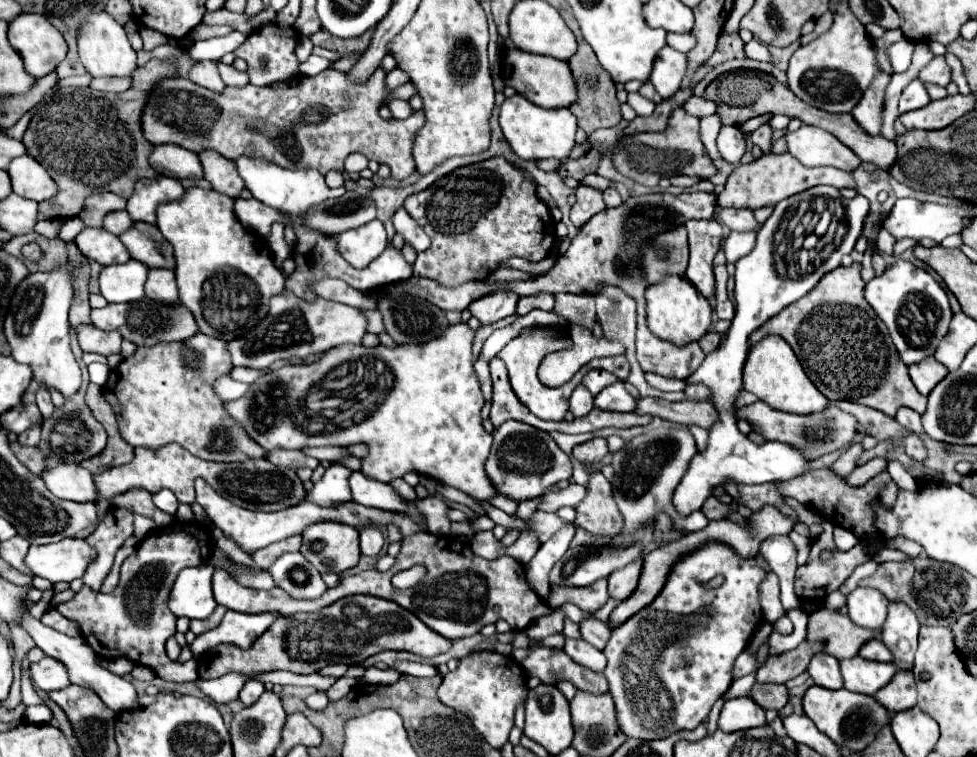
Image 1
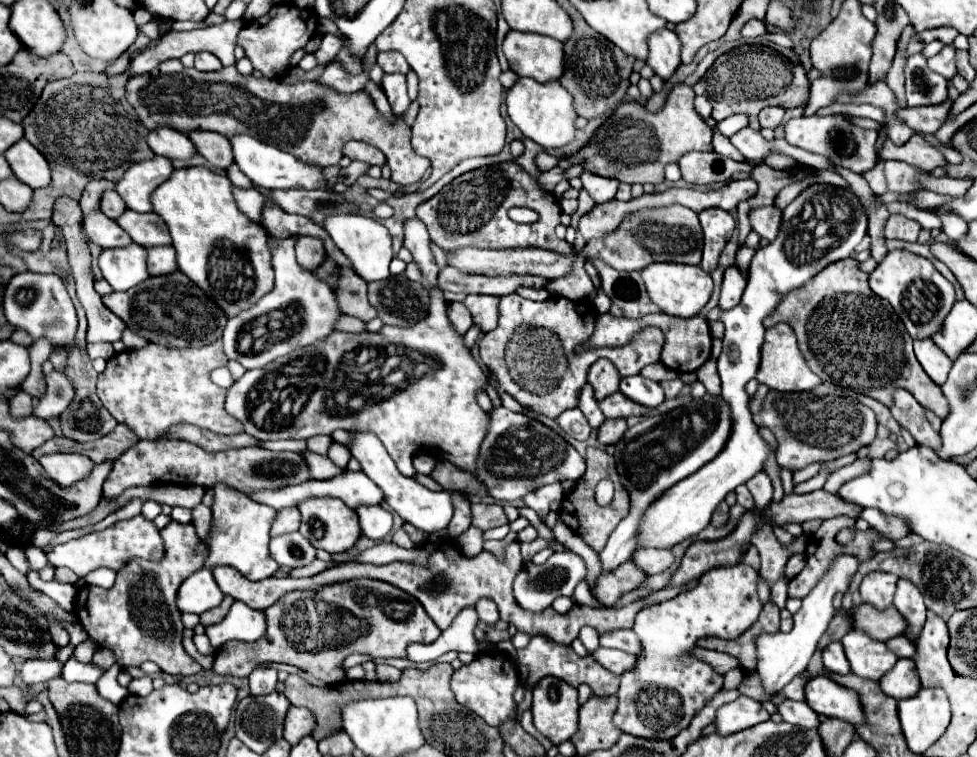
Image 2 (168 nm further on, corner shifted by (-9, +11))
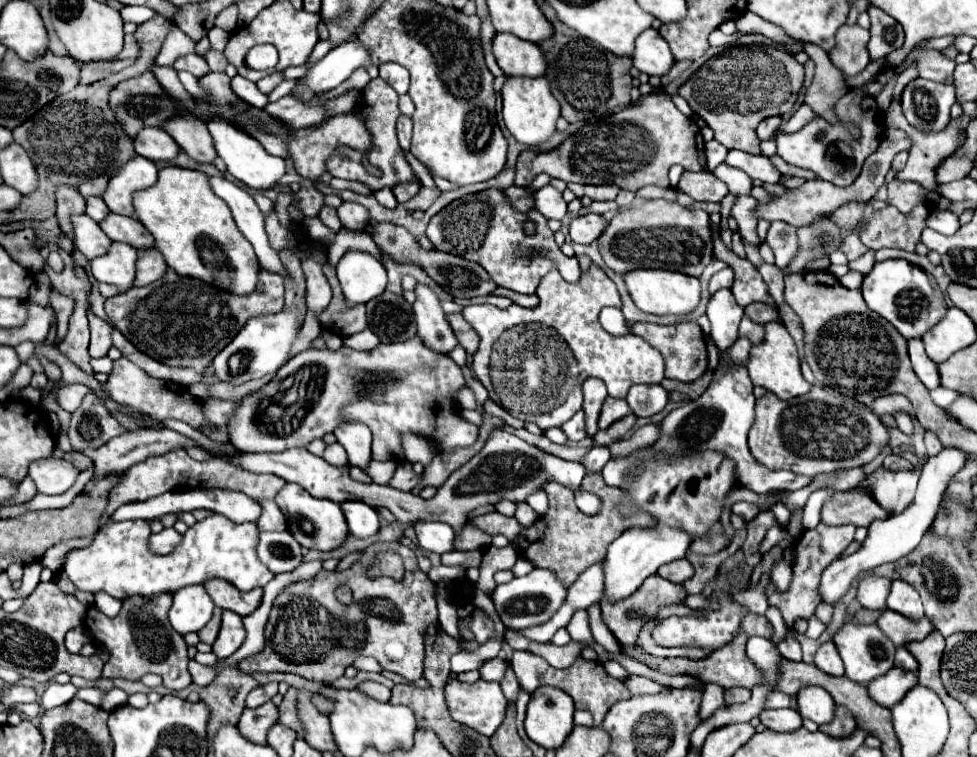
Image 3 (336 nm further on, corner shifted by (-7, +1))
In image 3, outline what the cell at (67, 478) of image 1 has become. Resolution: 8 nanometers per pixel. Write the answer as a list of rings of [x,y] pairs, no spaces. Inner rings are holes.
[[[48,457],[32,461],[28,467],[28,475],[36,483],[38,493],[60,495],[72,487],[72,483],[78,477],[78,469],[64,459]]]

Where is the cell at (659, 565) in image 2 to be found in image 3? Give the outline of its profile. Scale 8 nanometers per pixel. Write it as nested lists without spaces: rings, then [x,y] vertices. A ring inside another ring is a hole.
[[[678,559],[678,561],[662,565],[658,569],[658,575],[668,579],[668,581],[674,581],[674,583],[684,583],[694,575],[694,567],[688,559]]]

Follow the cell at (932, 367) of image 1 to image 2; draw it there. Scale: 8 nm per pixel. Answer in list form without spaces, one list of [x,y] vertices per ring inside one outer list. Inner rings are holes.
[[[932,339],[914,341],[914,353],[916,353],[922,369],[928,373],[928,377],[936,385],[942,385],[948,377],[948,371],[952,369],[952,359],[946,357]]]

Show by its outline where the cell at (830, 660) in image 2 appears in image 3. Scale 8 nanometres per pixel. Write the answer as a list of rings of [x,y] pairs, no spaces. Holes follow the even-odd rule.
[[[826,641],[818,647],[816,657],[814,657],[814,665],[828,675],[836,675],[836,677],[844,675],[844,663],[842,663],[832,641]]]

